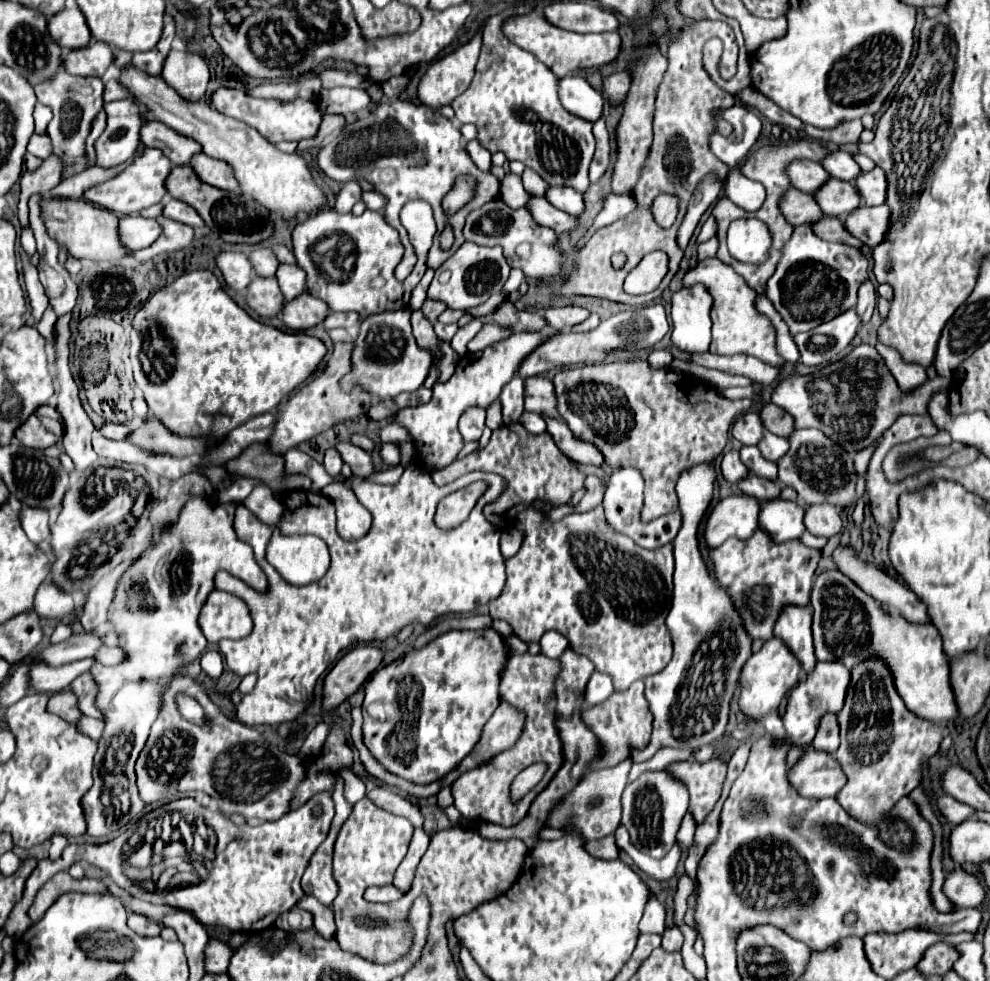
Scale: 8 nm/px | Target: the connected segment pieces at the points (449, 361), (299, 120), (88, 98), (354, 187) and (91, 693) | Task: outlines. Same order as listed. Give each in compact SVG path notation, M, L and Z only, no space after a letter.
M440 340L438 352L440 352L440 362L438 362L440 380L448 380L448 378L452 376L452 372L455 371L460 358L457 353L450 348L450 344L444 342L444 340Z
M220 88L212 96L212 104L222 114L236 118L240 122L246 122L248 126L256 128L270 142L280 142L280 138L282 140L294 140L294 142L300 142L304 138L314 138L318 134L320 120L322 120L318 98L314 98L314 100L294 98L290 102L282 102L282 100L274 100L274 98L272 100L260 100L260 98L246 96L242 90Z
M60 72L56 74L56 78L52 78L52 82L48 82L48 86L36 86L36 96L42 104L48 104L54 112L52 122L46 128L46 134L52 140L52 154L60 158L62 162L62 180L76 176L84 170L90 168L90 162L86 158L86 138L90 134L92 122L98 116L98 112L102 110L102 92L104 92L104 84L100 78L76 78L68 72Z
M346 182L344 188L338 192L338 198L336 198L336 206L334 206L334 208L336 208L340 214L350 212L352 206L360 200L360 194L362 194L362 190L360 190L358 182Z
M86 672L82 676L78 676L72 684L70 684L70 690L76 694L78 698L78 710L82 712L84 716L97 718L100 720L104 719L104 714L94 708L94 696L96 696L96 684L92 682L92 676Z

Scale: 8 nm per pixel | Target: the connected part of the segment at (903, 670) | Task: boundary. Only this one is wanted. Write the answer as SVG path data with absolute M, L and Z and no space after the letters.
M822 570L812 586L812 634L814 634L814 648L816 658L820 662L842 662L850 670L866 660L882 660L894 678L894 686L904 700L904 704L920 718L942 722L952 720L958 716L954 694L948 682L948 658L942 652L942 638L932 622L914 624L908 622L904 616L894 616L886 612L872 596L860 590L848 576L840 570Z

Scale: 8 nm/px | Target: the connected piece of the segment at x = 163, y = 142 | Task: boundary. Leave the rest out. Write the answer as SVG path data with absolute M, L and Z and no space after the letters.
M144 120L140 126L140 140L148 148L158 148L164 152L164 156L174 164L188 164L194 154L198 154L202 148L192 138L186 138L182 134L176 134L172 128L164 126L158 120Z

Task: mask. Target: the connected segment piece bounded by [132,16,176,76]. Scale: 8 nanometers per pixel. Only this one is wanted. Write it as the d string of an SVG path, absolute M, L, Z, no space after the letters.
M166 16L164 32L162 32L160 42L158 42L152 50L148 50L148 52L144 52L144 54L134 54L132 64L134 64L138 70L146 72L146 74L160 76L160 74L162 74L164 60L166 60L166 56L170 54L170 44L172 44L172 40L174 40L174 34L176 34L176 30L174 30L174 20L172 20L170 16Z

